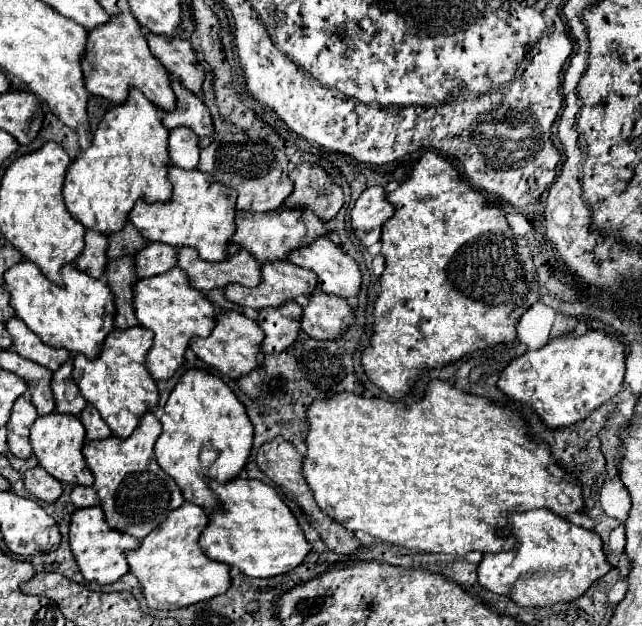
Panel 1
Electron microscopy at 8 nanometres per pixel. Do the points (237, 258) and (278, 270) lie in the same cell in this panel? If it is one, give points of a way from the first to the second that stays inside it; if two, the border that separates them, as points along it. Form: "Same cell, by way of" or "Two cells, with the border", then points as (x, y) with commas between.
Two cells, with the border (224, 288), (230, 284), (244, 285), (245, 287), (257, 286), (258, 282), (260, 282), (261, 264)

